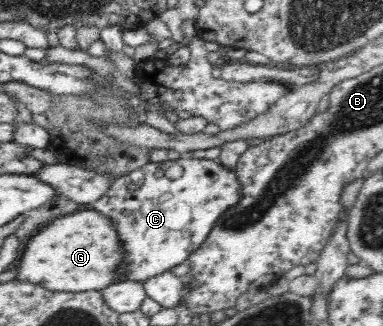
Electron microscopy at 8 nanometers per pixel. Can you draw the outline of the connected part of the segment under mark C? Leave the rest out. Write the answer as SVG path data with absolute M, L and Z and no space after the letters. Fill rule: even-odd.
M179 158L162 163L150 162L142 168L114 179L109 190L91 204L95 211L111 219L115 231L119 234L119 247L123 260L117 266L118 278L113 283L133 281L143 284L145 281L169 272L174 266L187 263L188 258L207 240L223 212L241 198L241 183L234 171L225 169L218 160Z

